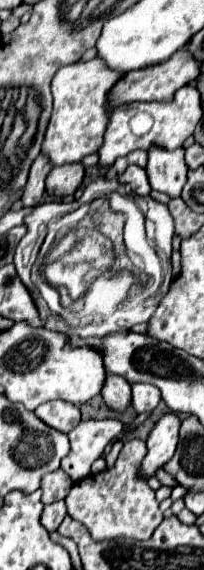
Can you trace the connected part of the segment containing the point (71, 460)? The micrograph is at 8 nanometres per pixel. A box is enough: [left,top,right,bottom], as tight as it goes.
[61,420,123,482]

